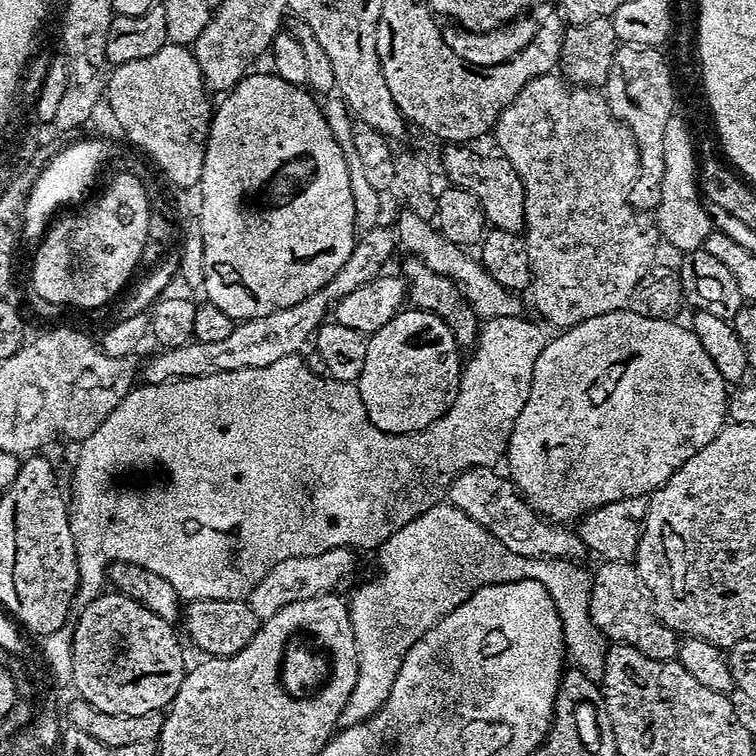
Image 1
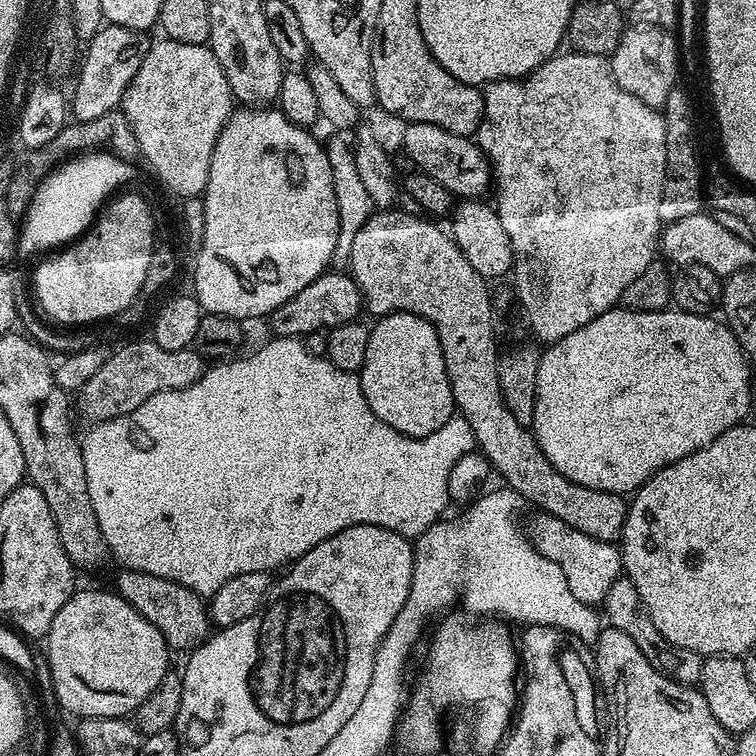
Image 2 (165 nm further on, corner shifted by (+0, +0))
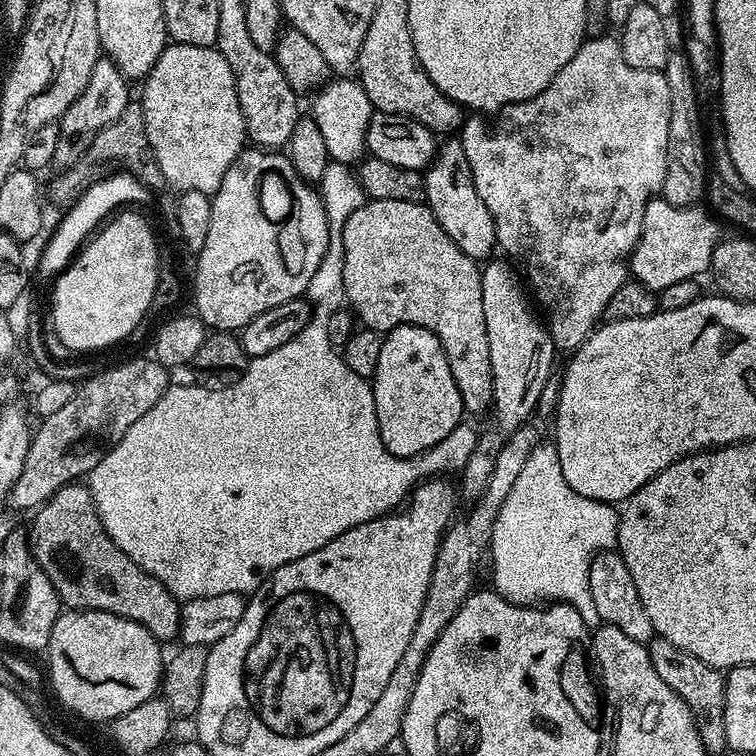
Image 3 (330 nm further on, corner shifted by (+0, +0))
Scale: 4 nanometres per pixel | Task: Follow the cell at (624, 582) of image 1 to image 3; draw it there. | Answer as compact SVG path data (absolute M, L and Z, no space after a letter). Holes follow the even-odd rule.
M659 638L649 640L646 647L654 670L658 670L658 678L662 678L662 682L666 682L666 686L670 686L670 690L674 690L674 694L678 694L682 702L686 702L704 749L710 754L725 751L728 748L724 722L725 673L702 662L702 658L694 658L694 654L686 654L686 650L678 650L678 646Z

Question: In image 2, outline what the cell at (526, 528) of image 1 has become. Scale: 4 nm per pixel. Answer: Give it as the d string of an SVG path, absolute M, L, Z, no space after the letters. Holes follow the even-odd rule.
M536 514L536 517L529 524L527 521L526 535L532 541L532 545L538 550L538 554L550 558L550 562L554 562L558 566L558 570L562 570L562 574L566 574L568 585L570 586L570 594L574 594L575 598L578 598L578 602L593 606L603 605L610 586L614 586L614 582L621 579L622 552L615 543L590 538L586 534L582 534L582 530L574 530L570 526L563 524L558 518L547 514Z

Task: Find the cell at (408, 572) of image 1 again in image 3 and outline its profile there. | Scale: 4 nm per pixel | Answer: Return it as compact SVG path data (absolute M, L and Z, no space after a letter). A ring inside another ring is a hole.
M541 442L530 454L522 474L514 481L514 488L506 494L502 510L492 527L492 580L495 591L504 596L511 604L535 605L537 602L559 602L574 606L582 614L585 629L592 630L601 623L598 606L594 606L594 594L590 594L588 571L592 557L601 550L616 548L620 513L611 504L580 496L564 481L562 462L558 462L555 443Z

